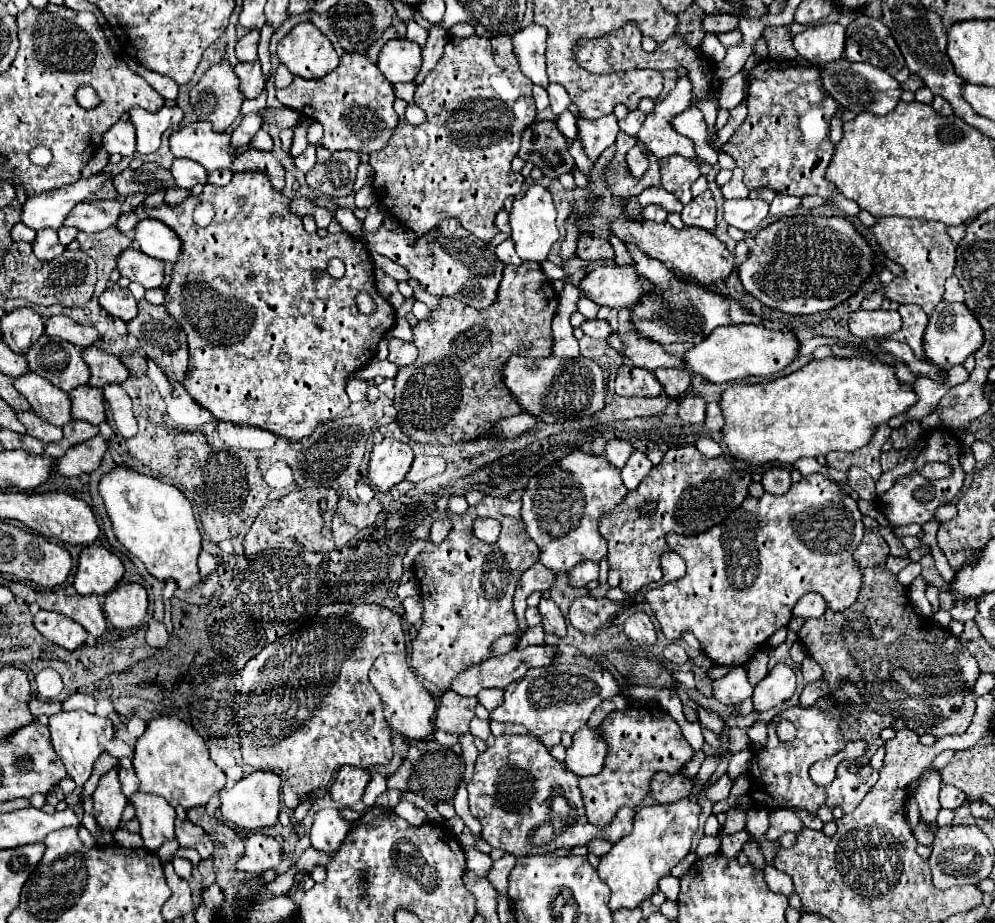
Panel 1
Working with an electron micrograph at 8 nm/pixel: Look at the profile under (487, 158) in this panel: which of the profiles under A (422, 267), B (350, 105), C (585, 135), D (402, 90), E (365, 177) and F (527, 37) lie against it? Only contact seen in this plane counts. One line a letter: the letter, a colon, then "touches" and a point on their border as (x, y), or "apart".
A: touches (440, 222)
B: touches (392, 130)
C: apart
D: touches (413, 95)
E: touches (372, 171)
F: touches (518, 63)

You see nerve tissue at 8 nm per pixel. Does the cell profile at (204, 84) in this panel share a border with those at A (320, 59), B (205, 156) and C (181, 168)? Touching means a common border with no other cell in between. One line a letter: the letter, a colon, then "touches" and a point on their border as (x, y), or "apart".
A: apart
B: touches (211, 126)
C: apart

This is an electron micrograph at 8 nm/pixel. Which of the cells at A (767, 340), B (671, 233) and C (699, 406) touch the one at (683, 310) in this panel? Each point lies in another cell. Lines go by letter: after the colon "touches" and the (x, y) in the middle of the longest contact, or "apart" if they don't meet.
A: touches (710, 333)
B: touches (676, 271)
C: apart

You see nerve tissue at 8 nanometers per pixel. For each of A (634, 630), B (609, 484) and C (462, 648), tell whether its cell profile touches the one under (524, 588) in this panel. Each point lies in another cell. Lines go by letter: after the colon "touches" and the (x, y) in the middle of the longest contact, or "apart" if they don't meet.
A: apart
B: touches (546, 566)
C: touches (513, 596)

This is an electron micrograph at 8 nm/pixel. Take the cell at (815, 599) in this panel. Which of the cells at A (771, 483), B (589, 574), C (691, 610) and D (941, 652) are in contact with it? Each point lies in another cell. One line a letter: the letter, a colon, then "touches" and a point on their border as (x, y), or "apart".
A: apart
B: apart
C: touches (806, 593)
D: touches (816, 617)

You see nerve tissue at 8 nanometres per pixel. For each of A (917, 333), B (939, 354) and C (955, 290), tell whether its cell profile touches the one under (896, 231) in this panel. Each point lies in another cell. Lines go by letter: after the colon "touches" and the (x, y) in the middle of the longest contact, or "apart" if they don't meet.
A: touches (918, 305)
B: touches (934, 306)
C: touches (944, 285)

